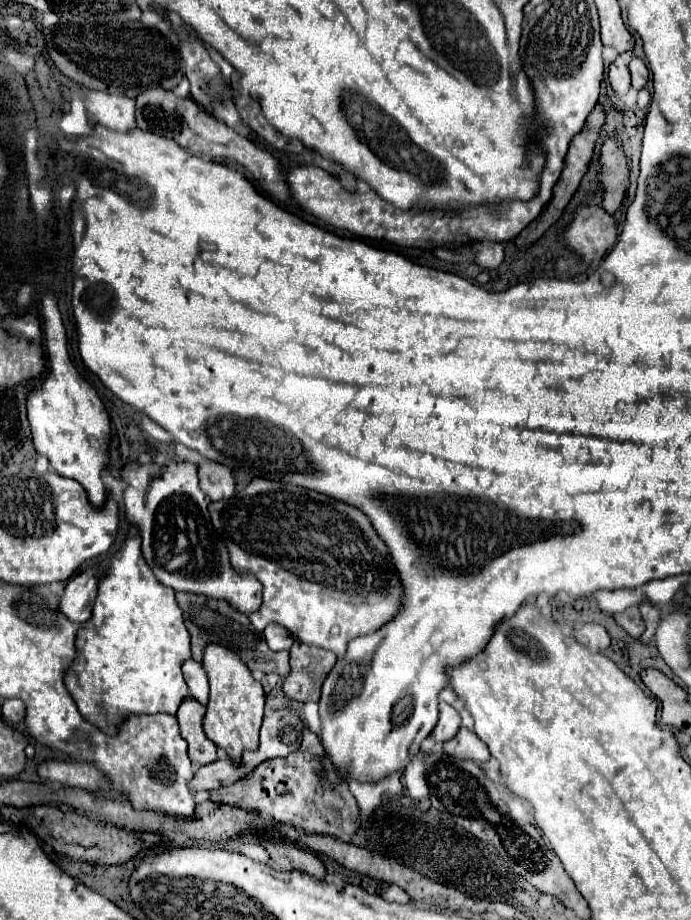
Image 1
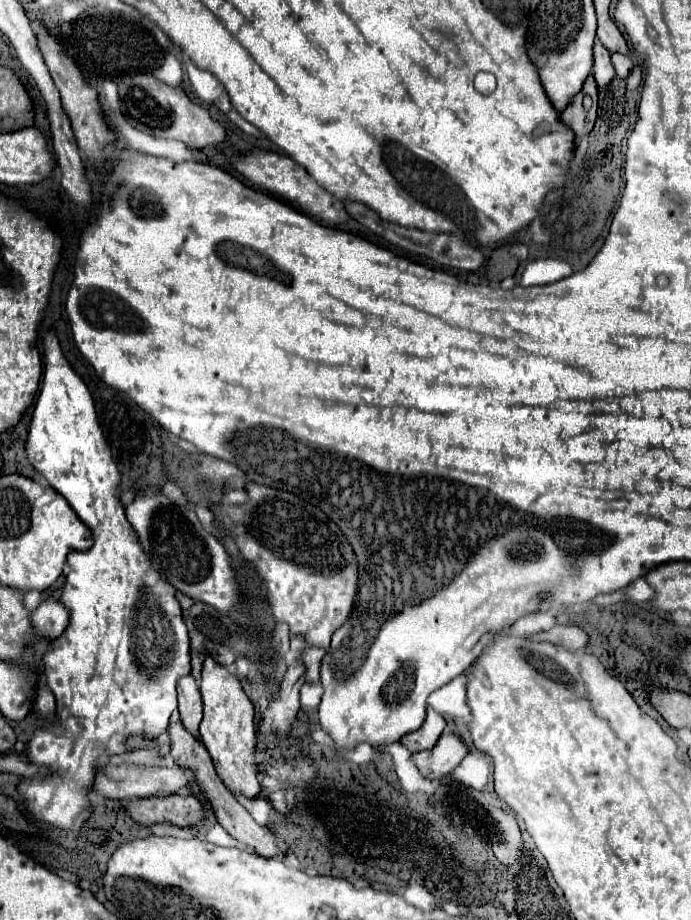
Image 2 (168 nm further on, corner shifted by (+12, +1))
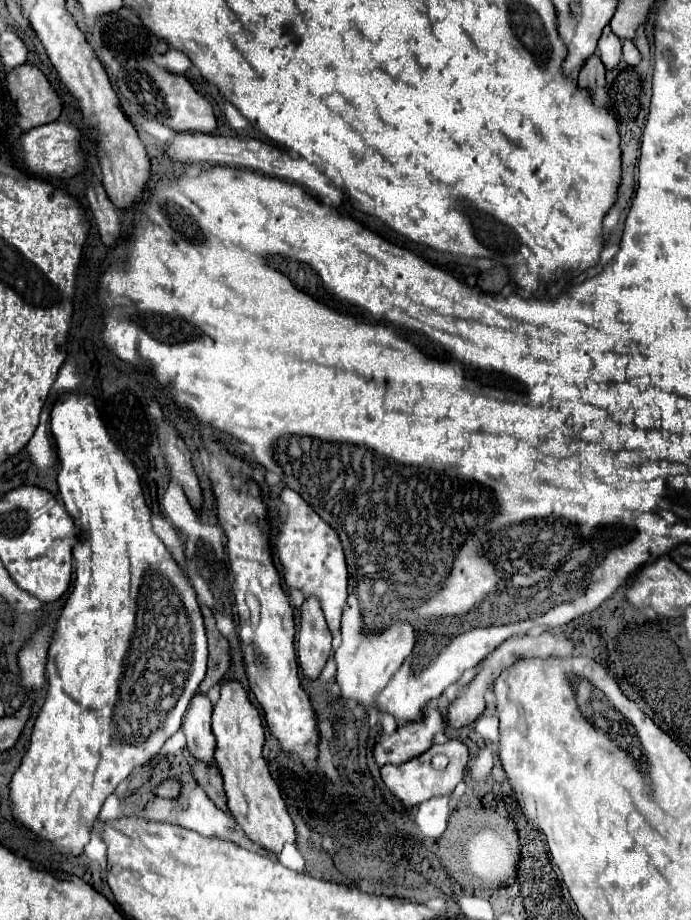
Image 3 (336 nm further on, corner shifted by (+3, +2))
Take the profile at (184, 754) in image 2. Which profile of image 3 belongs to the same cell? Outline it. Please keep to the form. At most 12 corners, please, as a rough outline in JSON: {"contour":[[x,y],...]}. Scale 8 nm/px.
{"contour":[[194,759],[192,773],[204,793],[228,813],[216,763]]}

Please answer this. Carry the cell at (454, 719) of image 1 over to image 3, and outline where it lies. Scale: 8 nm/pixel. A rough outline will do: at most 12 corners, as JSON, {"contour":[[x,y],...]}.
{"contour":[[428,707],[424,721],[378,735],[374,759],[404,763],[434,745],[444,715]]}

